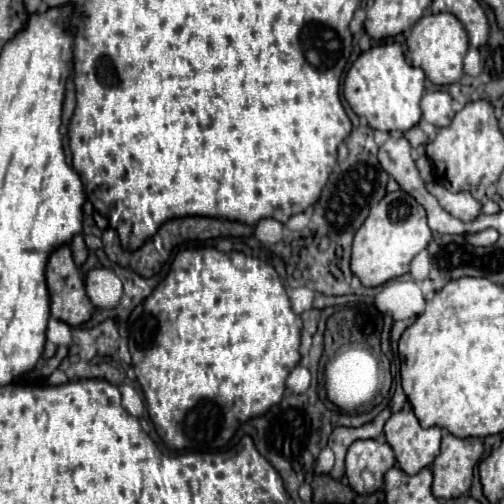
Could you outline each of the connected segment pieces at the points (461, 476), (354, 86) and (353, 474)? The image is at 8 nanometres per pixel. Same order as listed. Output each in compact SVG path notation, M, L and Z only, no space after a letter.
M444 434L440 454L432 464L432 494L440 500L450 500L468 492L474 478L474 466L482 458L482 452L482 440L478 438Z
M388 42L362 52L346 74L344 98L350 108L366 118L368 126L384 132L408 132L420 122L420 98L424 94L424 72L406 62L402 46Z
M356 440L348 448L346 476L354 492L372 494L384 484L384 474L394 464L394 452L385 440Z

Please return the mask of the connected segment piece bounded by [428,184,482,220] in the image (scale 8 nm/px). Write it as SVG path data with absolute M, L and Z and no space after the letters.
M428 184L428 192L436 196L440 206L450 212L454 218L460 220L472 220L480 214L480 202L474 200L468 192L448 192L440 184Z

